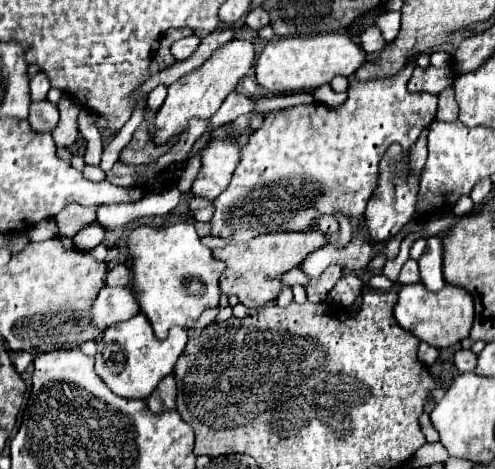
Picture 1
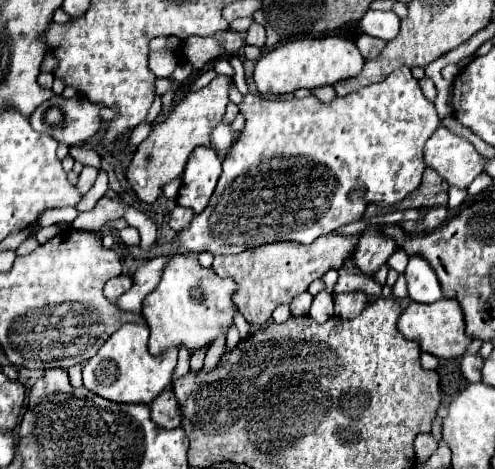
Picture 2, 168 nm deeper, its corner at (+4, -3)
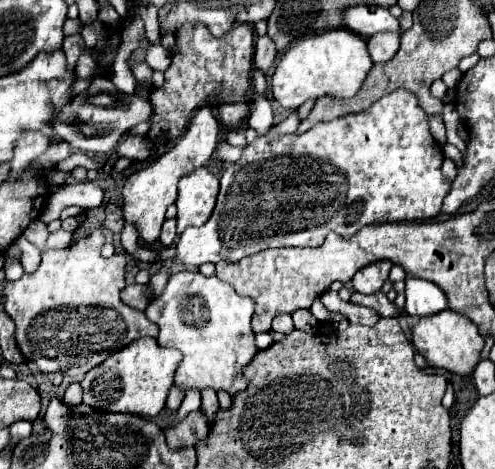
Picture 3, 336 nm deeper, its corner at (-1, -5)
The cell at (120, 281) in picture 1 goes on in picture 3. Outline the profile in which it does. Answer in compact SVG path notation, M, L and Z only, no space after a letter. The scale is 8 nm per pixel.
M129 284L121 290L121 300L125 304L129 304L131 308L139 308L139 310L145 310L151 296L149 296L149 290L143 286L143 284Z

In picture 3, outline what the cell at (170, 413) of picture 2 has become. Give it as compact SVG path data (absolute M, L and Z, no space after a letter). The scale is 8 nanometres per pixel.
M189 412L181 422L165 426L165 438L171 448L195 446L197 440L207 436L207 418L203 412Z

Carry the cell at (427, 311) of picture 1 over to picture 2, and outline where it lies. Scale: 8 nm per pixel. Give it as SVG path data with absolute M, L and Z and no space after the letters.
M446 298L424 306L410 302L410 306L400 316L398 328L404 334L404 338L418 342L422 352L434 354L436 358L444 358L444 360L462 358L468 344L472 342L472 338L464 332L464 316L460 304L456 300L446 300Z

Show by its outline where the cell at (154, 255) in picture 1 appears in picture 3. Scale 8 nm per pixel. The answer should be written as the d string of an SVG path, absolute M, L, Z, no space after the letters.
M181 270L169 278L165 292L151 300L145 314L149 316L149 320L153 320L159 326L159 336L157 336L159 346L177 348L183 354L183 360L179 362L175 374L177 386L181 386L183 390L187 388L203 390L205 386L211 386L215 390L227 390L231 396L235 396L239 390L245 388L247 380L243 378L241 370L257 354L255 334L251 330L251 316L253 316L251 298L239 296L229 284L221 282L219 278L207 278L197 270Z

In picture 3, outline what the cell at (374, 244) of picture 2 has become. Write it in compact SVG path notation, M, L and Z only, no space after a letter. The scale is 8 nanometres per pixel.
M381 260L381 262L373 262L369 266L363 266L353 276L353 288L357 292L365 292L365 294L373 294L373 292L381 290L383 282L389 278L391 266L393 266L391 260Z

